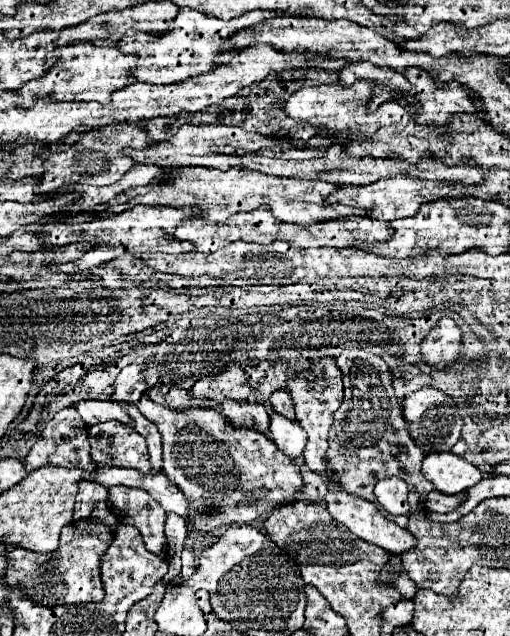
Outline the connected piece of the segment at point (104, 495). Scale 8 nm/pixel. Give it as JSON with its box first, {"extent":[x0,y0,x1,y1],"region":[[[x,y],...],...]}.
{"extent":[74,479,108,519],"region":[[[82,479],[82,483],[78,485],[78,493],[76,493],[76,507],[74,507],[74,519],[88,519],[92,513],[92,507],[98,501],[106,501],[108,503],[108,491],[106,487],[102,487],[100,483],[94,483],[90,479]]]}

